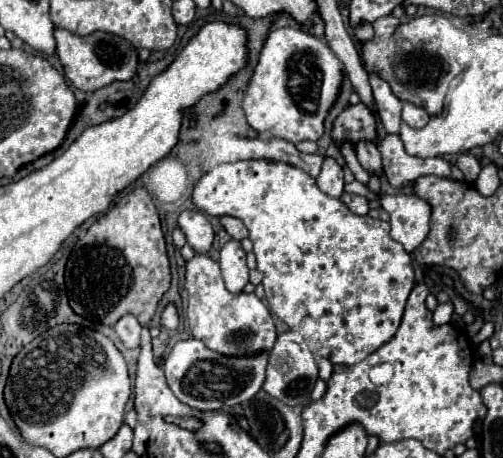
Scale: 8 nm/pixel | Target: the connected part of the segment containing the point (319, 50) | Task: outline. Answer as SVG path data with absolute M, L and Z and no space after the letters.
M295 27L273 29L267 37L267 43L265 43L261 55L259 55L255 73L249 81L249 89L243 99L243 111L247 115L249 125L257 133L281 137L291 143L317 141L323 135L323 119L337 99L341 79L343 79L343 65L323 39L317 39L311 33L307 33L303 29L295 29Z

